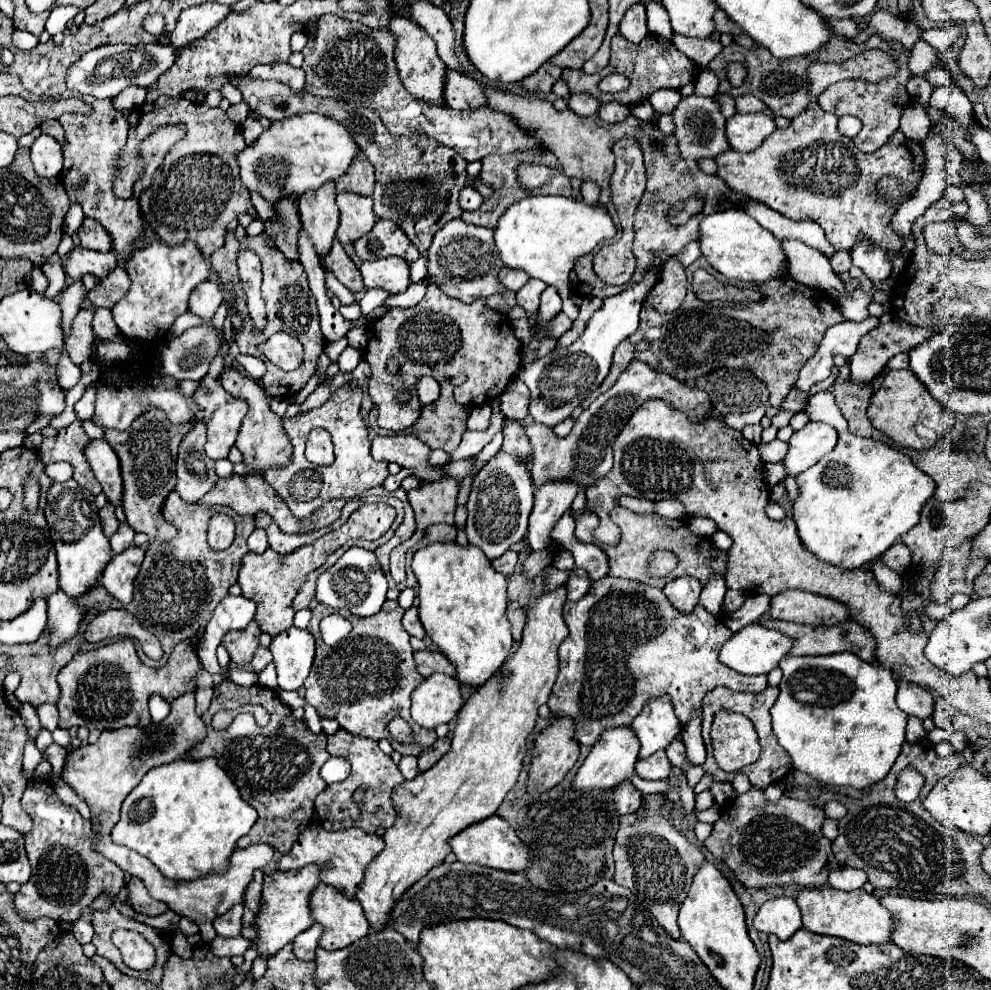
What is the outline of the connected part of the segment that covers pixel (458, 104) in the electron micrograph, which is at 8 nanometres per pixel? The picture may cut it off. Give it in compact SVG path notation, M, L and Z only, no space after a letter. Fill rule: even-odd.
M456 70L448 72L448 86L444 98L452 110L476 110L488 104L480 84Z

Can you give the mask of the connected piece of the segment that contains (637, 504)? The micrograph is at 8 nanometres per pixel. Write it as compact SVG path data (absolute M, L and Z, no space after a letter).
M620 496L618 498L618 506L622 506L622 508L628 508L628 510L632 510L632 512L642 512L642 510L646 510L646 514L650 514L650 512L654 512L654 504L652 502L648 502L648 500L636 500L636 498L632 498L632 496Z

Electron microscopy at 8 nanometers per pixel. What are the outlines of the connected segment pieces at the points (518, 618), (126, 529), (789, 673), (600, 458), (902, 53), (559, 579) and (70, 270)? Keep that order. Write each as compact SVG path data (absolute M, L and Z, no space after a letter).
M508 600L508 620L512 624L512 636L518 642L522 638L522 630L524 630L524 624L526 624L526 614L524 614L520 602Z
M120 524L118 532L110 538L110 544L112 544L112 550L118 554L122 550L126 550L128 546L132 546L132 538L134 538L134 530L128 526L128 524Z
M838 652L828 656L784 656L780 660L784 672L780 682L780 696L772 706L772 728L778 744L790 754L796 770L810 778L848 788L868 788L880 782L896 762L902 744L908 716L896 706L898 682L888 668L874 666L860 660L852 652Z
M632 360L630 366L618 376L616 384L600 394L574 422L574 428L568 436L558 438L552 428L532 422L526 426L526 436L534 450L534 464L530 468L534 486L542 486L548 480L560 480L560 478L576 478L580 486L592 486L596 478L602 478L612 468L612 442L616 440L616 434L624 428L628 422L628 416L634 414L646 400L656 398L660 394L662 400L666 400L674 410L684 412L692 422L704 422L710 418L712 402L708 394L702 388L688 386L686 382L680 382L668 372L656 372L650 364Z
M896 50L896 62L898 62L898 70L896 74L880 80L880 82L864 82L864 80L844 80L838 84L832 84L830 88L826 88L820 96L818 102L826 112L832 112L836 116L844 116L844 114L852 114L862 122L862 130L854 136L854 146L862 152L876 152L884 142L888 142L888 138L898 130L900 126L900 114L906 108L906 104L910 104L910 94L906 90L906 82L910 78L910 72L906 68L910 52L906 50Z
M550 568L548 570L548 576L544 578L544 586L542 586L542 592L546 590L556 590L560 584L564 584L568 580L568 572L562 572L558 568Z
M72 248L72 252L64 260L64 270L70 278L80 280L84 274L92 274L96 278L104 278L110 270L116 268L114 252L92 252L88 248Z

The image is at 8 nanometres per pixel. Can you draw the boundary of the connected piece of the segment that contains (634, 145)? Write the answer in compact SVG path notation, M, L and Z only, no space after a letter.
M620 138L612 144L616 156L616 170L612 174L612 196L620 198L626 206L638 206L644 186L644 162L642 148L636 138Z

